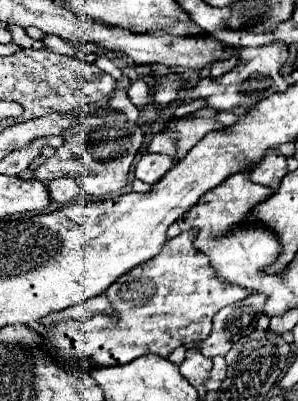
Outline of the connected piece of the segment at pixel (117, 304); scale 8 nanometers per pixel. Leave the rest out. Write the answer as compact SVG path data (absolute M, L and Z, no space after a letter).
M191 228L187 232L181 232L177 238L167 240L163 250L155 258L151 258L149 262L123 274L115 284L111 284L105 290L105 296L111 300L111 304L119 316L117 322L109 316L93 316L87 322L65 320L65 322L55 324L55 328L47 328L47 326L39 324L37 330L41 332L41 336L45 340L43 350L49 356L53 356L53 360L57 360L59 364L65 364L73 370L81 370L81 358L91 366L117 366L117 364L127 364L143 354L157 354L157 356L167 358L179 346L189 346L197 340L205 340L211 334L213 316L223 306L235 304L235 302L247 298L249 292L247 292L247 288L229 284L215 274L213 266L209 264L209 258L193 246L195 236L197 236L197 230Z

